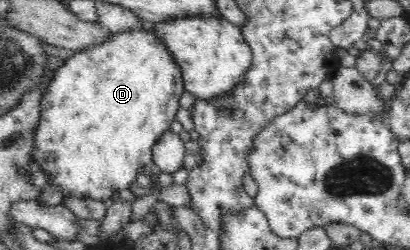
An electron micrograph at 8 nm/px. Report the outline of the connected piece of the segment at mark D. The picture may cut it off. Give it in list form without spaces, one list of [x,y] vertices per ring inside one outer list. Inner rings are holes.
[[[149,27],[136,29],[135,31],[126,31],[125,33],[114,33],[102,44],[94,45],[89,49],[78,51],[74,56],[69,58],[61,67],[54,71],[54,76],[48,82],[42,98],[40,98],[40,120],[34,132],[34,148],[32,148],[32,157],[38,169],[48,177],[48,184],[58,186],[64,196],[75,196],[89,200],[99,200],[104,202],[114,196],[114,191],[130,189],[136,182],[138,174],[148,171],[153,164],[152,149],[156,141],[166,130],[171,128],[172,122],[176,118],[179,109],[178,100],[184,92],[184,83],[182,80],[182,71],[174,57],[164,49],[162,41],[148,31]]]

